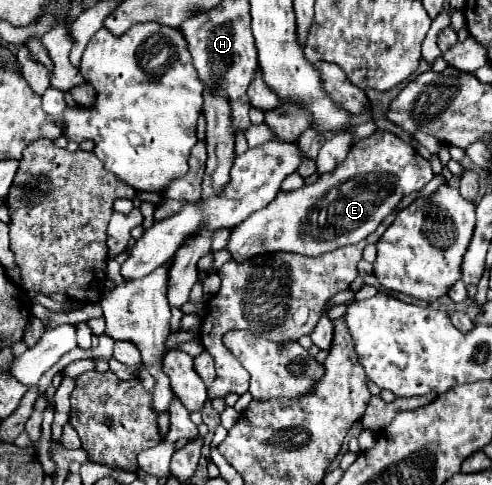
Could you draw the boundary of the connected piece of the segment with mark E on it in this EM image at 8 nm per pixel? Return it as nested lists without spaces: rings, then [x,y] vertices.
[[[377,131],[361,139],[357,149],[353,145],[347,159],[315,183],[297,191],[279,191],[267,207],[233,229],[227,249],[235,261],[245,261],[267,251],[291,251],[313,257],[359,243],[377,229],[405,195],[421,191],[431,177],[429,161],[409,143],[389,131]]]

